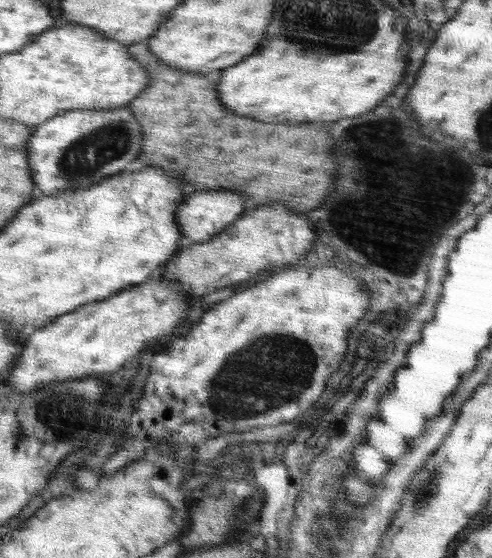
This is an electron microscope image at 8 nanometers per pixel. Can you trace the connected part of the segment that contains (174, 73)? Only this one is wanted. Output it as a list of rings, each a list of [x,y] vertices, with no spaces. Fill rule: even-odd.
[[[148,39],[143,42],[127,45],[129,54],[149,72],[149,85],[135,97],[127,103],[127,106],[131,108],[133,116],[137,118],[137,124],[141,126],[141,137],[145,137],[145,145],[143,145],[143,151],[141,151],[141,159],[143,161],[149,161],[153,165],[159,165],[163,169],[169,169],[169,171],[179,171],[187,177],[181,177],[187,181],[186,189],[184,193],[186,198],[192,196],[194,193],[209,192],[209,191],[221,191],[221,190],[235,190],[240,191],[241,194],[247,198],[247,206],[244,214],[254,211],[258,206],[273,205],[274,203],[283,203],[288,209],[295,210],[297,213],[307,213],[312,210],[318,209],[323,201],[327,200],[332,193],[331,186],[334,185],[333,177],[335,171],[333,171],[333,155],[331,155],[331,137],[327,135],[329,131],[329,123],[303,123],[303,125],[289,124],[287,122],[283,124],[265,123],[257,120],[251,120],[249,118],[237,116],[237,114],[227,110],[221,102],[219,102],[219,94],[217,94],[217,82],[209,82],[206,76],[197,72],[185,72],[185,70],[179,70],[179,68],[173,68],[167,64],[161,64],[161,60],[157,56],[153,56],[153,52],[149,50]]]

